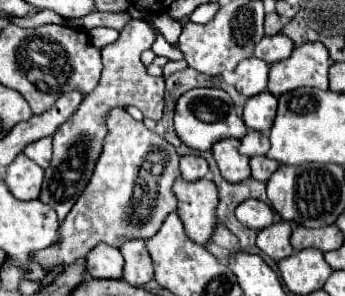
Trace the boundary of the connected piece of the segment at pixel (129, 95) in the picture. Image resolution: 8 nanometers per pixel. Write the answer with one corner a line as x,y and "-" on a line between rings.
130,19
126,23
126,27
120,31
120,37
118,41
106,45
100,53
102,53
102,77
100,77
100,83
96,85
96,89
92,93
88,93
84,97
84,101
80,103
78,111
70,117
68,123
64,123
56,133
54,133
54,155
52,155
52,161
50,161
50,167
46,169
46,179
44,179
44,185
42,185
42,193
40,193
40,201
50,205
56,213
58,213
58,219
64,221
64,217
68,215
68,211
72,209
72,205
76,203
76,199
82,195
84,187
88,185
90,177
92,177
92,171
96,167
96,161
102,153
102,145
104,145
104,137
108,135
108,129
106,129
106,115
110,109
116,109
116,107
138,107
144,115
150,115
150,119
158,121
162,117
162,111
164,111
164,77
152,77
146,73
146,67
142,65
140,61
140,55
142,51
150,49
152,43
156,39
156,33
154,29
144,21
144,19

